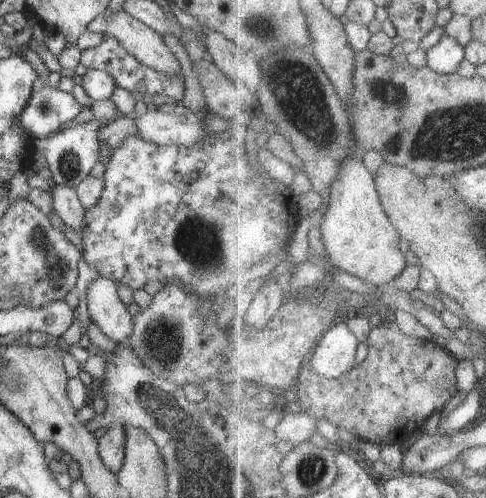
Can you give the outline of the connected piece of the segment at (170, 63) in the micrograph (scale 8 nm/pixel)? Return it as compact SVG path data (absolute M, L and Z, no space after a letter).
M124 9L114 14L102 13L86 26L86 30L94 33L99 33L105 37L114 37L120 44L132 55L140 64L153 68L156 72L162 74L170 74L170 76L178 76L184 78L182 75L182 66L172 51L166 46L164 38L161 34L154 32L152 28L146 26L143 22L132 18Z

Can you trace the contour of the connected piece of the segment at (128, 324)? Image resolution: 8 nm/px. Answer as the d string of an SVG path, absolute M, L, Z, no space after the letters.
M99 276L87 286L85 294L91 323L114 342L125 342L132 333L133 321L118 297L116 283Z

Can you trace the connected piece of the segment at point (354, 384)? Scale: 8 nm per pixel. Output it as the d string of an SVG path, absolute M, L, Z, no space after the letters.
M383 321L369 334L368 344L372 348L370 358L347 372L338 380L322 376L314 370L311 360L303 368L296 387L299 390L299 404L303 412L317 419L327 419L342 429L347 429L360 439L376 443L401 444L407 442L414 432L421 431L428 418L446 410L448 402L461 390L459 387L458 368L460 359L447 347L438 346L436 342L414 338L404 334L397 321Z

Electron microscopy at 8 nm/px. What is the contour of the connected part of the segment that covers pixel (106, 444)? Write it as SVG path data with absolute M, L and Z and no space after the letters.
M118 423L106 430L105 434L98 438L98 456L106 465L106 468L117 474L124 464L126 432L124 425Z

